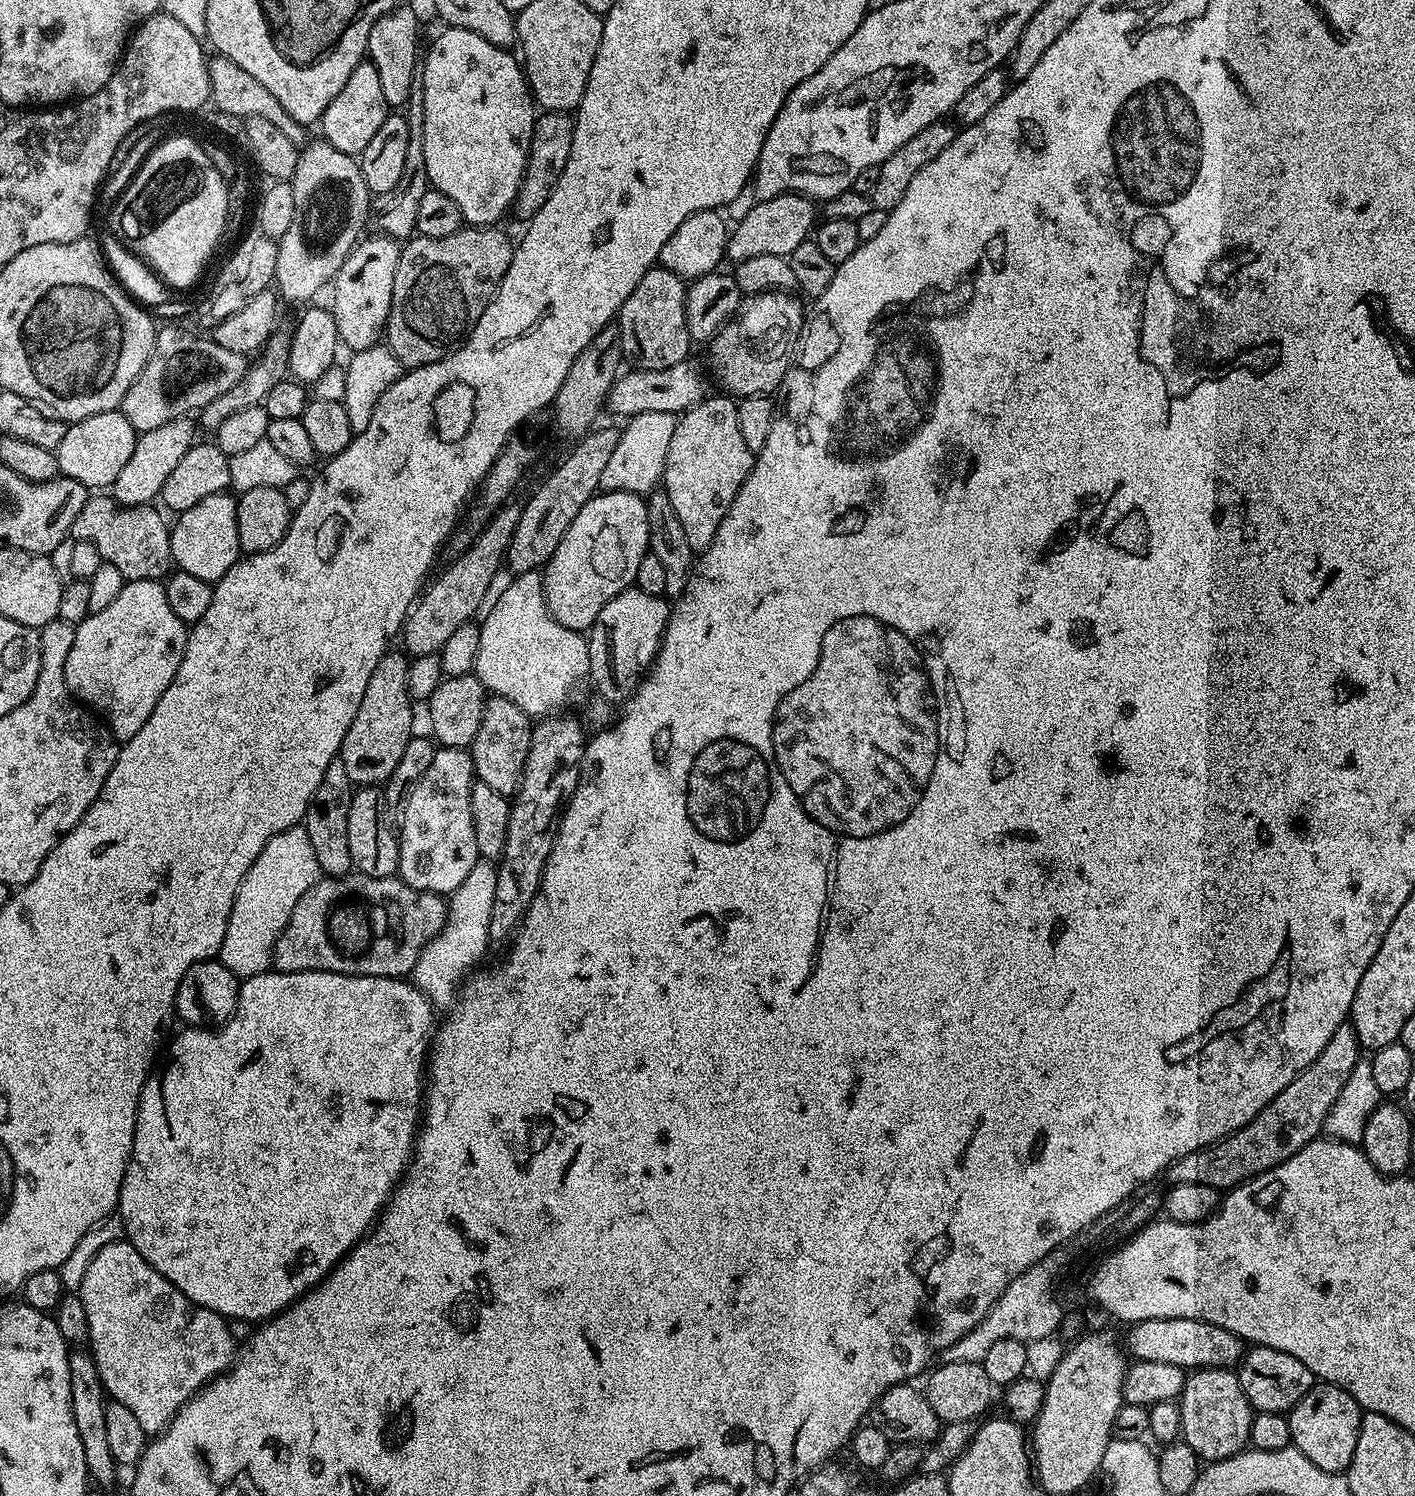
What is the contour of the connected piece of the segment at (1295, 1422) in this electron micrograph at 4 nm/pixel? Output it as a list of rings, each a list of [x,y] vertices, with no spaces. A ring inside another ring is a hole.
[[[1313,1383],[1312,1389],[1287,1413],[1292,1435],[1291,1447],[1298,1449],[1318,1470],[1347,1473],[1354,1458],[1354,1446],[1358,1446],[1358,1430],[1362,1409],[1360,1403],[1346,1390],[1333,1384]]]

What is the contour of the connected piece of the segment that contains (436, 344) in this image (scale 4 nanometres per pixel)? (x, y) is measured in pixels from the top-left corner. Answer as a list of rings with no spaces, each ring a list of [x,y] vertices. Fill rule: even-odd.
[[[465,226],[450,234],[450,238],[426,238],[416,234],[401,247],[386,325],[386,344],[405,369],[438,362],[468,339],[478,318],[482,318],[486,306],[500,291],[500,283],[512,261],[514,240],[500,230],[496,226]]]

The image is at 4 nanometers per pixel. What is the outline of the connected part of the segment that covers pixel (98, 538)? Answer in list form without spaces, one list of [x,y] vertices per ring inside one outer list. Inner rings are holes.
[[[108,494],[89,495],[82,514],[74,518],[71,539],[89,540],[98,548],[103,563],[115,566],[123,574],[125,581],[163,581],[173,571],[172,551],[170,550],[169,525],[164,525],[160,517],[161,509],[152,504],[139,504],[126,508],[116,503]]]

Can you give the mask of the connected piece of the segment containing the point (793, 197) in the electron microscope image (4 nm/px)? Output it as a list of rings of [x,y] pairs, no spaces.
[[[784,192],[769,200],[760,200],[752,207],[750,214],[746,214],[746,218],[735,221],[728,237],[727,259],[739,262],[758,254],[774,254],[786,258],[813,235],[818,220],[816,212],[818,216],[817,205],[809,197],[800,196],[797,192]]]

